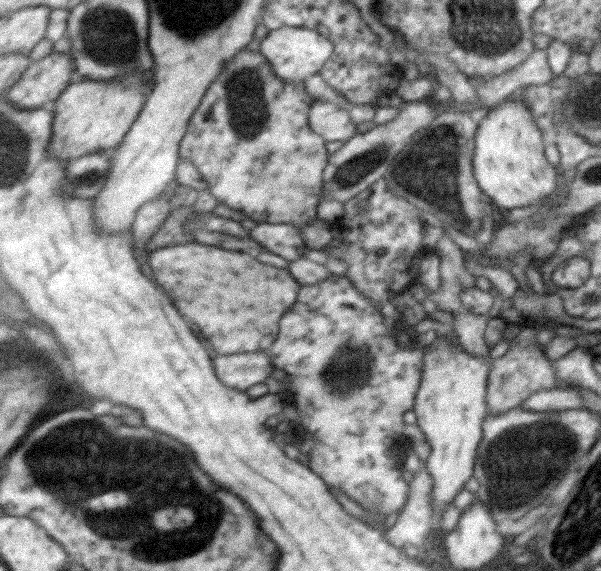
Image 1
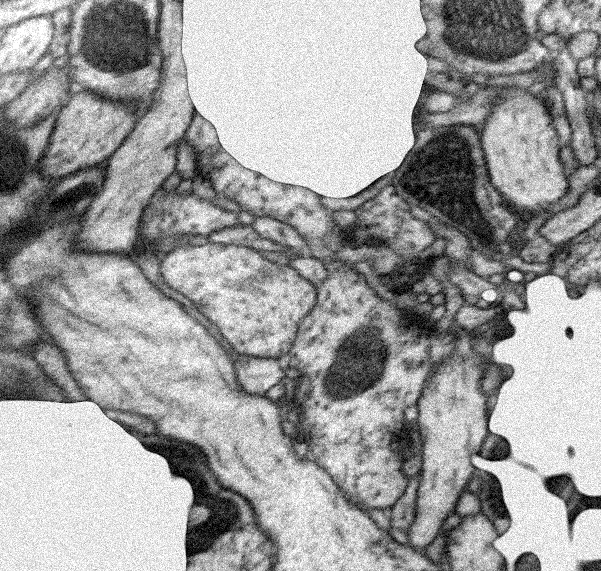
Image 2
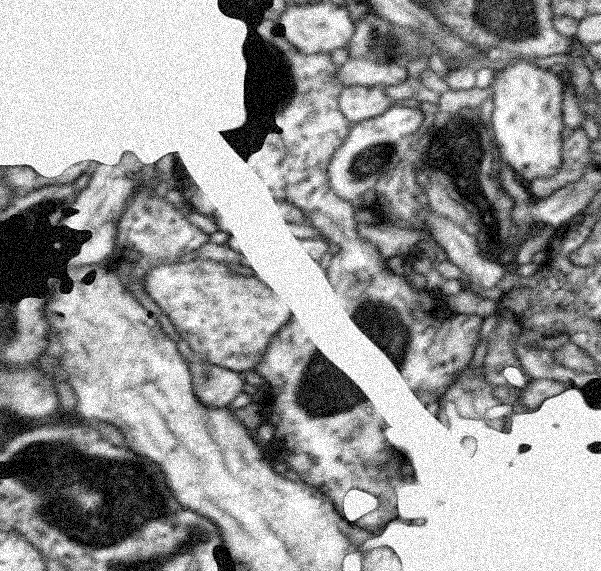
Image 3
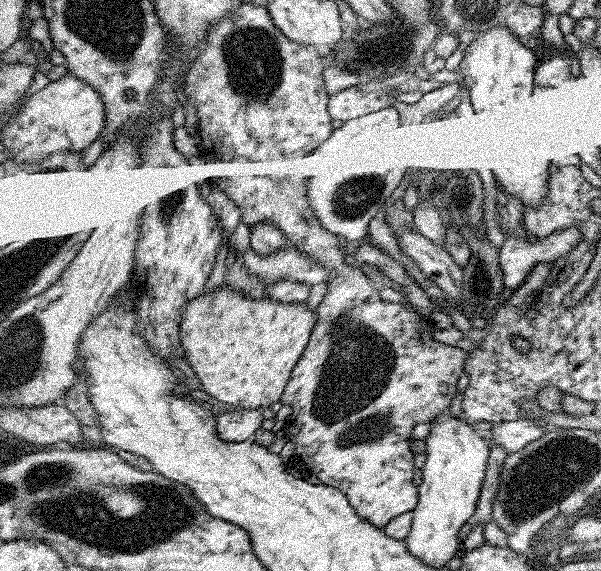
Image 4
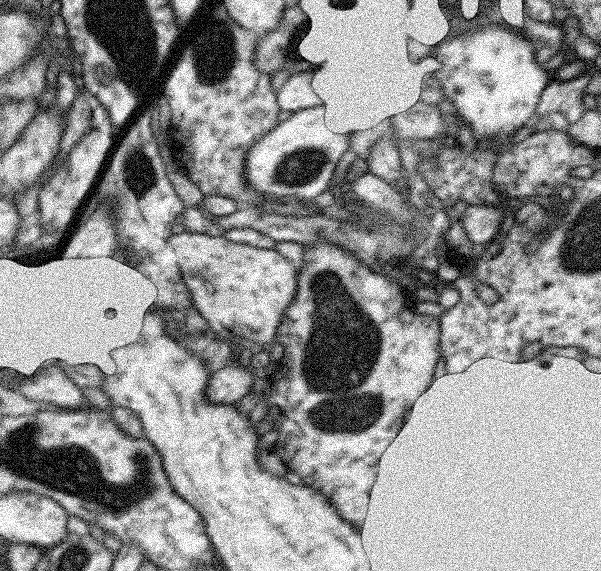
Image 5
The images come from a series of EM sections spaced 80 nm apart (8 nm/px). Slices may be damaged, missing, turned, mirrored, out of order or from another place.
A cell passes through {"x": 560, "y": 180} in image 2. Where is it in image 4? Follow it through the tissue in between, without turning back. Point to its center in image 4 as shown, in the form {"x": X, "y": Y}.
{"x": 499, "y": 76}

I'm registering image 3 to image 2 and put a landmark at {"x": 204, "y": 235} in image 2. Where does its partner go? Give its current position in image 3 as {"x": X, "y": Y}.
{"x": 181, "y": 253}

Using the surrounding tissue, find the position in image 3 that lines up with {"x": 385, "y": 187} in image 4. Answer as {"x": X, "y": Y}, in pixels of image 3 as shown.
{"x": 391, "y": 155}

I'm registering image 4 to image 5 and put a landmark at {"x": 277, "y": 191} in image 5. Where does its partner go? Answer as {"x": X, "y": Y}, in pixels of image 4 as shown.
{"x": 325, "y": 225}

